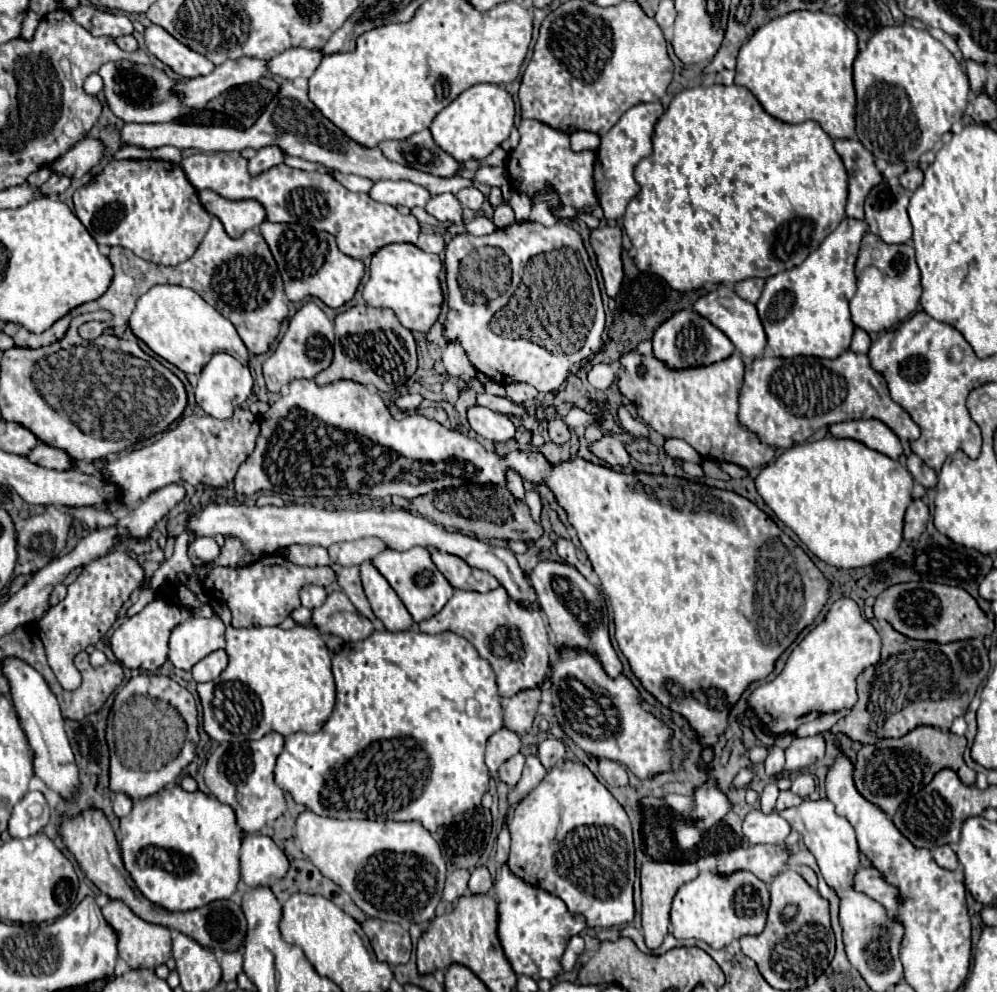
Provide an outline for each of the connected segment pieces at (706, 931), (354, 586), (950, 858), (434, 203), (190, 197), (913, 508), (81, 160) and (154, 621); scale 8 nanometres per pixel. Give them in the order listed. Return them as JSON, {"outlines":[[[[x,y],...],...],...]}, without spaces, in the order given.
{"outlines":[[[[702,871],[694,881],[682,885],[674,897],[670,923],[676,939],[700,939],[712,949],[724,949],[744,935],[760,935],[766,925],[770,903],[768,885],[748,871],[738,871],[730,877],[720,877],[712,871]]],[[[332,563],[330,565],[332,571],[336,573],[336,581],[338,585],[342,587],[342,591],[348,595],[348,599],[354,603],[354,607],[366,615],[368,619],[374,619],[374,613],[368,605],[368,599],[362,591],[362,583],[360,583],[360,575],[358,575],[358,567],[342,567],[342,565],[336,565]]],[[[948,845],[934,849],[932,855],[934,855],[934,861],[936,861],[942,869],[948,869],[948,871],[956,871],[956,869],[958,869],[958,857],[956,857],[956,853],[954,853]]],[[[442,193],[432,197],[424,209],[438,221],[452,221],[458,225],[462,223],[462,205],[452,193]]],[[[126,159],[106,163],[100,173],[96,173],[86,185],[76,189],[74,209],[76,217],[82,221],[82,225],[98,245],[120,245],[134,251],[138,257],[158,265],[178,265],[190,259],[210,227],[210,215],[200,205],[198,193],[186,179],[182,167],[160,159]]],[[[914,499],[910,503],[910,507],[906,509],[906,517],[904,517],[904,539],[916,539],[924,533],[926,523],[928,523],[930,511],[928,505],[922,499]]],[[[82,139],[80,143],[76,143],[68,153],[64,153],[62,157],[58,157],[56,161],[48,163],[46,167],[56,173],[56,175],[66,175],[70,179],[80,179],[82,175],[86,175],[94,165],[100,163],[104,155],[104,149],[100,145],[100,141],[96,139]]],[[[154,599],[138,615],[126,619],[110,637],[112,651],[116,659],[128,669],[142,669],[154,673],[168,657],[168,637],[172,629],[182,621],[182,611],[174,599]]]]}

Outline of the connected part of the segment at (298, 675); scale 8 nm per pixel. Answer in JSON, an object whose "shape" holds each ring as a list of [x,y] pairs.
{"shape":[[[212,601],[211,607],[226,625],[226,653],[230,657],[228,667],[220,673],[216,681],[198,683],[198,695],[204,707],[204,729],[218,743],[224,741],[250,741],[260,739],[270,731],[276,731],[284,737],[304,731],[320,731],[334,709],[336,685],[332,677],[330,651],[324,639],[316,629],[296,625],[292,629],[280,627],[252,627],[252,629],[234,629],[231,626],[231,612],[225,603]]]}

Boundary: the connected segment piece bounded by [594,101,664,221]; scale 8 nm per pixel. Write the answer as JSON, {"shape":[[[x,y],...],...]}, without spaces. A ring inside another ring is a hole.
{"shape":[[[640,103],[630,107],[620,121],[602,137],[602,143],[596,151],[596,165],[594,165],[594,183],[596,183],[596,197],[604,209],[604,217],[608,221],[620,219],[628,207],[628,203],[640,193],[640,185],[634,179],[634,167],[652,153],[652,133],[654,125],[664,113],[662,103]]]}

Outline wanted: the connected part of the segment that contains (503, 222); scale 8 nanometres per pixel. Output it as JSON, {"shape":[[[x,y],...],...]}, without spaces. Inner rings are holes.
{"shape":[[[502,203],[502,205],[498,205],[496,211],[494,211],[492,221],[494,221],[496,227],[508,227],[508,225],[512,225],[516,219],[514,219],[514,211],[512,211],[510,203]]]}

